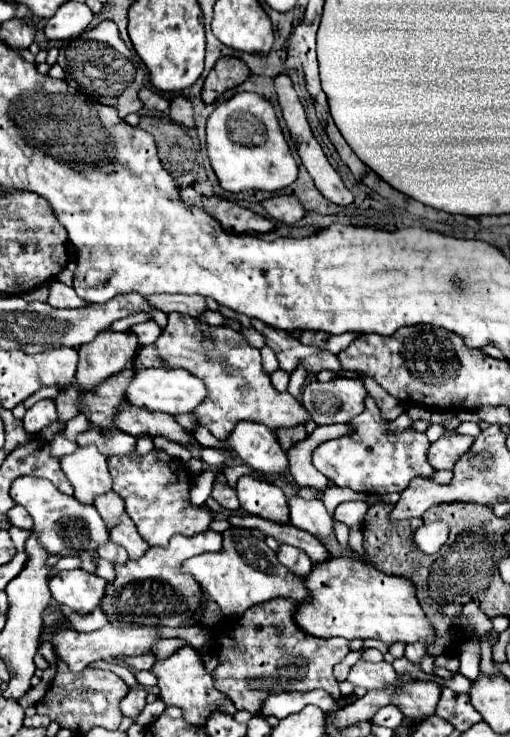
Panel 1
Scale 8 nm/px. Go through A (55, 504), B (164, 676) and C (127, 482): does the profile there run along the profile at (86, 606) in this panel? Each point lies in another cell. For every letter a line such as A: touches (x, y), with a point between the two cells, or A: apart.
A: touches (85, 570)
B: apart
C: apart

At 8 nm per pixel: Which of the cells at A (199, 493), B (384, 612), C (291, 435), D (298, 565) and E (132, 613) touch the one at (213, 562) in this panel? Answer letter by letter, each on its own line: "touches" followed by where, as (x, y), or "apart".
A: apart
B: touches (308, 592)
C: apart
D: touches (286, 567)
E: touches (196, 555)

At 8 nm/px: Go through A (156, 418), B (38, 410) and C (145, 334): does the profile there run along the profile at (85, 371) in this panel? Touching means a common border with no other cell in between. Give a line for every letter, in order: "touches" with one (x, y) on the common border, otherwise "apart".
A: apart
B: apart
C: touches (134, 336)

